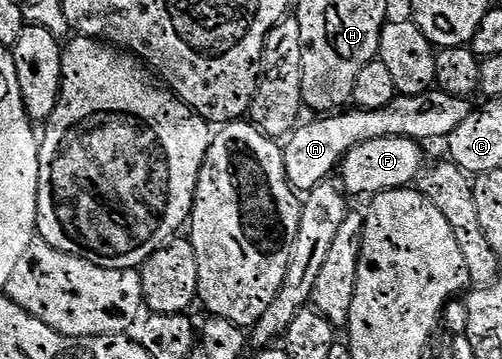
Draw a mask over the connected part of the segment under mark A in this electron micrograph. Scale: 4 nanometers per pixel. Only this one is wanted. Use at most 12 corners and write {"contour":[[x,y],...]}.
{"contour":[[441,91],[299,124],[289,188],[309,191],[360,143],[449,138],[472,112]]}

